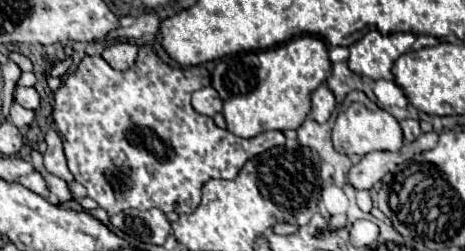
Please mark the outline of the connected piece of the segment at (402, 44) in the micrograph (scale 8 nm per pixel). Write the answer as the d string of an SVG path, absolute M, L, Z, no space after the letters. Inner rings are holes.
M371 31L349 47L349 69L371 79L393 79L393 61L407 53L415 39L413 33L381 35L379 31Z

